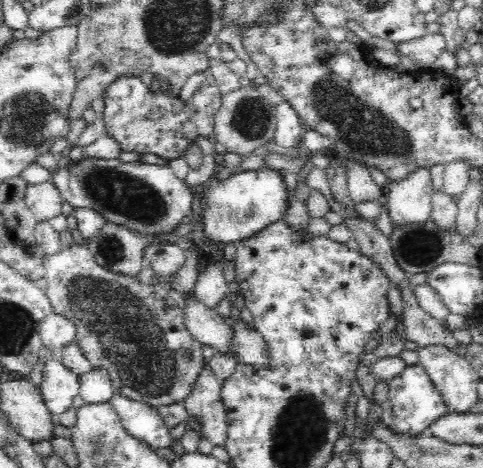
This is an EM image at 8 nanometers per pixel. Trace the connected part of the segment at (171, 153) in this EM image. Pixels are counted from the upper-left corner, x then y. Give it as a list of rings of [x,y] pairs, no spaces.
[[[208,73],[192,98],[185,102],[178,96],[157,87],[148,87],[135,76],[122,76],[112,82],[104,92],[105,108],[103,120],[108,136],[120,142],[124,151],[140,154],[156,154],[167,162],[184,157],[198,137],[212,136],[214,116],[221,107],[223,97],[220,94],[214,76]]]

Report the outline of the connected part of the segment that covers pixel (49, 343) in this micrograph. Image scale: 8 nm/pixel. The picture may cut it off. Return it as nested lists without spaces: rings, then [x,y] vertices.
[[[53,312],[48,318],[44,318],[42,323],[39,329],[42,345],[53,358],[60,359],[64,348],[75,342],[76,328],[73,322]]]

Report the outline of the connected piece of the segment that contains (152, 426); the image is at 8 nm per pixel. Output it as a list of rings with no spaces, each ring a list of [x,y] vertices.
[[[113,395],[110,402],[130,436],[156,448],[172,447],[172,435],[155,407]]]

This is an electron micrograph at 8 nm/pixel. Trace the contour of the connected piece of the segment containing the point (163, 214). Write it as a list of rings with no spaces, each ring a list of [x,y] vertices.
[[[86,157],[76,164],[72,162],[58,167],[52,172],[50,181],[58,189],[63,203],[70,203],[75,211],[90,208],[105,223],[120,225],[143,235],[174,231],[192,210],[190,186],[174,175],[169,164]]]

